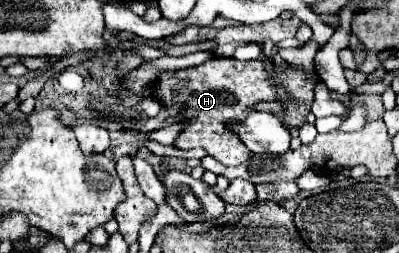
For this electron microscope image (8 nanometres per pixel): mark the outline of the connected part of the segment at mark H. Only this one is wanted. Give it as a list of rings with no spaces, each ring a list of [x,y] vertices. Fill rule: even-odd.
[[[212,58],[194,68],[164,72],[156,82],[160,82],[154,84],[156,98],[172,114],[182,114],[182,118],[186,120],[186,128],[176,138],[174,146],[180,150],[202,146],[210,156],[218,158],[226,166],[242,164],[252,156],[250,150],[244,148],[240,138],[236,138],[226,128],[226,122],[244,120],[252,112],[252,106],[258,102],[278,100],[272,90],[272,80],[266,76],[266,66],[260,60],[240,62],[236,58]]]

